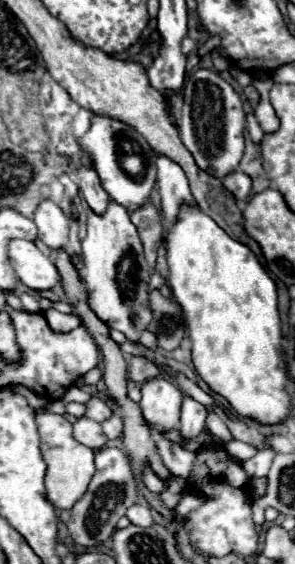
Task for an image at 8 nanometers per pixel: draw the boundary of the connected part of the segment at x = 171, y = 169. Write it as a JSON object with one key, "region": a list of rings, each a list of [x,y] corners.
{"region":[[[158,157],[158,187],[160,187],[160,197],[162,197],[162,215],[166,221],[176,221],[176,213],[180,211],[180,201],[188,201],[188,205],[196,205],[188,179],[180,165],[170,161],[168,157]]]}

